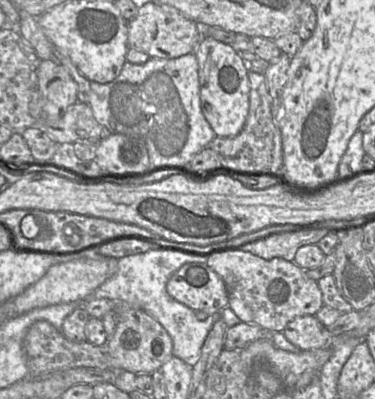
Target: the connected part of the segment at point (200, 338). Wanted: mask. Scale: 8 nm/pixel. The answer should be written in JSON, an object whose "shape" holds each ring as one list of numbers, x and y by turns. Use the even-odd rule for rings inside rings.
{"shape":[[157,247,145,253,120,258,117,260,117,272,100,285,91,298,109,299,115,303,126,302,132,309,141,309,151,315,170,335,173,356,192,367,197,362,206,337,219,315,208,315,205,320,199,320,194,310,174,300,167,293,167,282,187,263,207,263,207,258]]}

